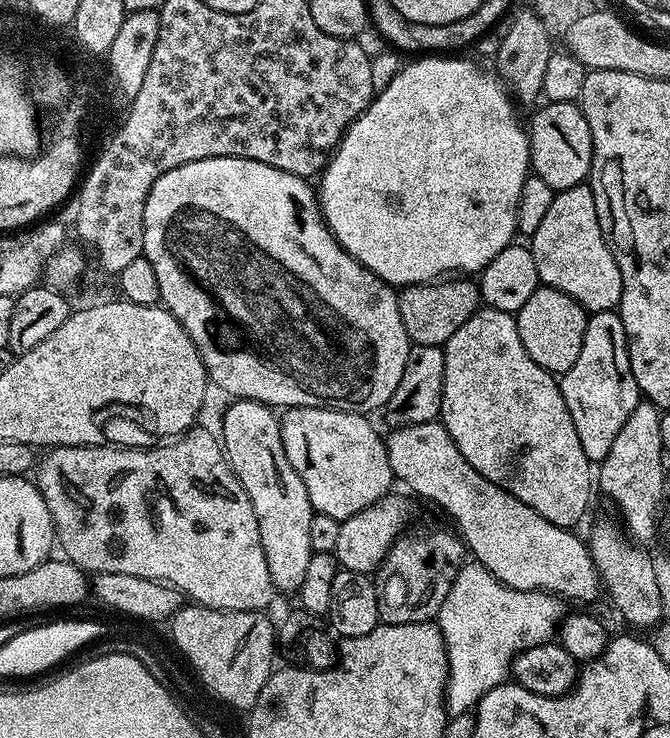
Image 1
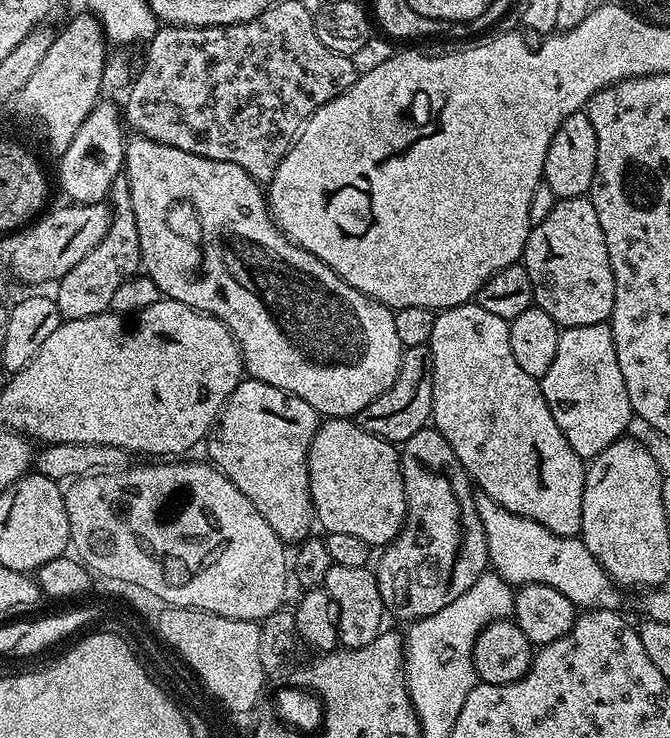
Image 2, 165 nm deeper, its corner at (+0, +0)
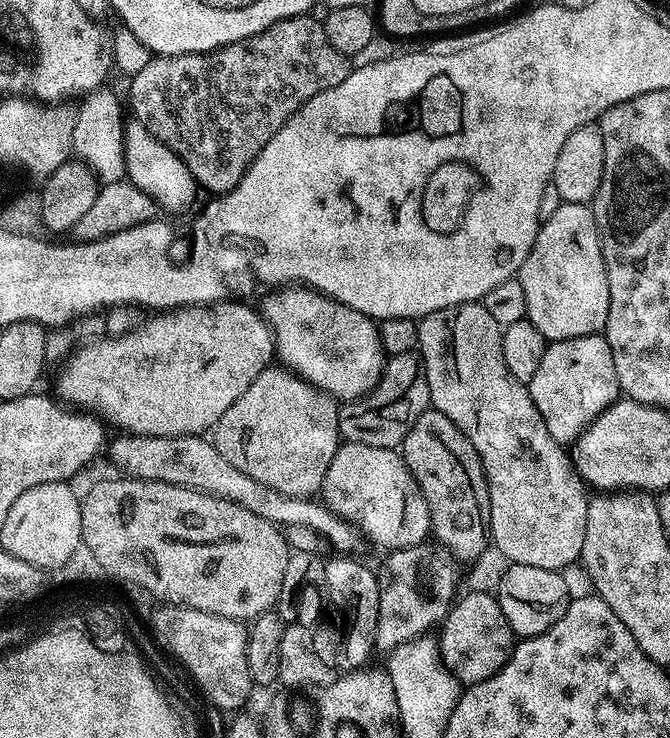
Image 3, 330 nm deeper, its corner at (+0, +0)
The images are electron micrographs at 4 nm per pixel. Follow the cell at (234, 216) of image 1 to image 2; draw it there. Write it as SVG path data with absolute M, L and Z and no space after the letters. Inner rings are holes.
M142 135L132 139L129 139L124 146L122 172L128 178L130 198L134 202L134 218L138 222L143 271L155 282L167 299L188 304L199 312L207 312L209 316L217 316L232 331L232 337L240 347L244 359L244 371L251 379L261 380L270 386L278 386L278 390L294 394L302 398L302 402L310 402L316 413L324 418L355 418L363 408L370 406L370 402L374 402L374 398L386 394L386 390L394 386L394 378L398 378L398 370L405 350L403 342L398 338L398 330L394 326L395 311L354 290L354 286L350 286L337 272L330 270L326 262L314 258L314 254L310 254L304 248L298 247L294 241L289 240L272 219L265 189L254 177L246 174L242 166L234 166L230 162L202 158L198 154L190 154L174 146L159 144L157 140L147 140Z

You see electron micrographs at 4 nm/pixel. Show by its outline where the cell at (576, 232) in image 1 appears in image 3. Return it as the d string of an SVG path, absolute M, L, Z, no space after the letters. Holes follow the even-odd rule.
M562 202L551 218L543 220L536 232L534 246L522 262L518 278L522 282L522 290L526 293L526 310L528 311L526 318L531 324L538 326L545 341L603 333L610 310L610 282L604 265L596 215L588 204Z

